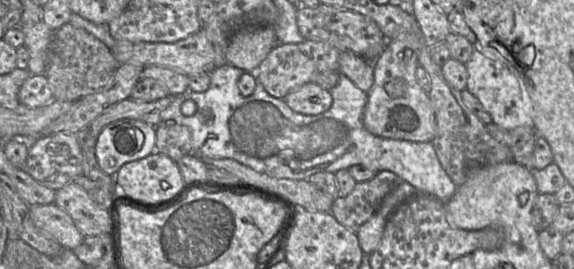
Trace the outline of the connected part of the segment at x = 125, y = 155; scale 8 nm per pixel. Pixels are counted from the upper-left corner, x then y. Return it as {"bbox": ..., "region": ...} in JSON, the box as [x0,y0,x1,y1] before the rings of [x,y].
{"bbox":[95,119,155,176],"region":[[[121,119],[100,132],[95,154],[103,172],[114,176],[125,163],[142,159],[154,151],[155,126],[134,119]]]}

